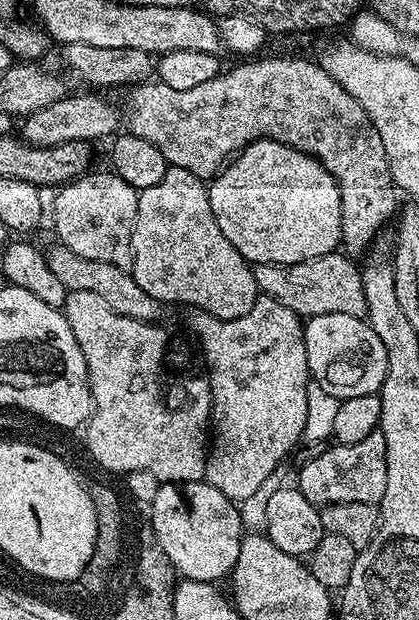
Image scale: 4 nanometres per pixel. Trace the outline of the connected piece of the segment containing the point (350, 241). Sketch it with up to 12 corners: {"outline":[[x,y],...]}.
{"outline":[[313,59],[131,87],[127,133],[215,178],[259,138],[334,176],[357,256],[398,208],[382,136]]}

